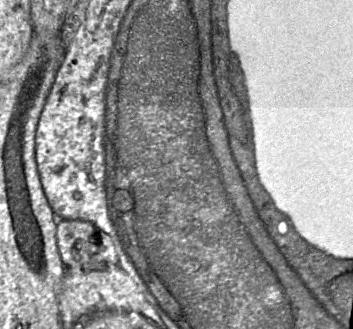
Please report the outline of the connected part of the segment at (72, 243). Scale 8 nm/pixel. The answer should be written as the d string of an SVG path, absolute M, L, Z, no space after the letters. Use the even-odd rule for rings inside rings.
M58 220L56 238L66 270L92 271L118 265L114 239L90 222Z

